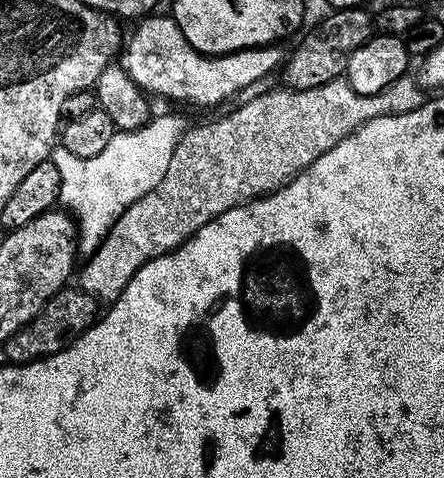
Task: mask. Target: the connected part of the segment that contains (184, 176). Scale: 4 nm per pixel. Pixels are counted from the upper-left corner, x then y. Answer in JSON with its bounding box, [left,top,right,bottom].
[78,74,426,305]

